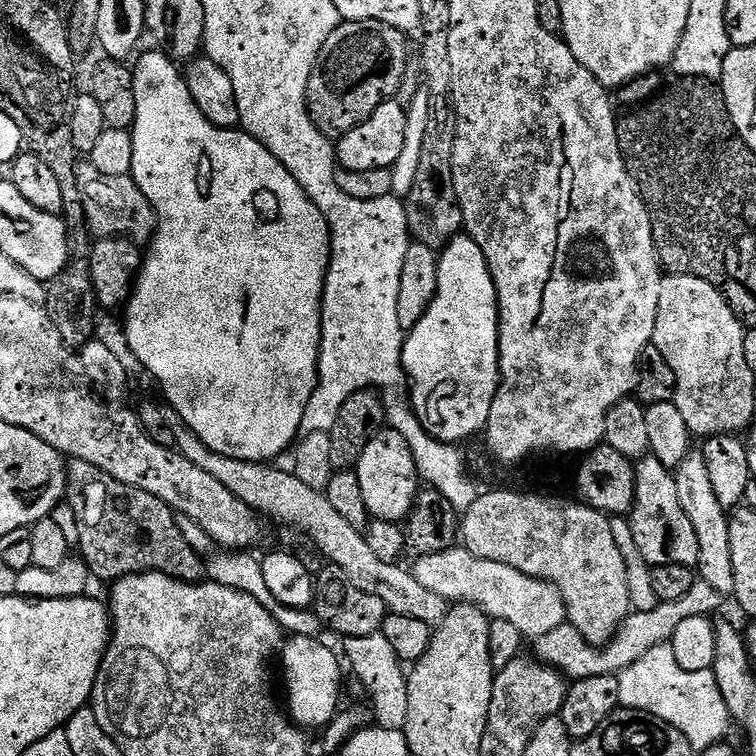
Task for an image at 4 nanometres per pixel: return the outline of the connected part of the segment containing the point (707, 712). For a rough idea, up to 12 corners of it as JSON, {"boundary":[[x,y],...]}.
{"boundary":[[669,643],[617,680],[621,707],[686,734],[693,753],[733,723],[714,672],[682,670]]}

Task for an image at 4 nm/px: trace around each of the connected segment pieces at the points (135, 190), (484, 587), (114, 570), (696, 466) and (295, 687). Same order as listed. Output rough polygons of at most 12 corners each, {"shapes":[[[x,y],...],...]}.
{"shapes":[[[76,165],[86,228],[144,246],[156,212],[131,175]],[[462,546],[410,570],[525,638],[567,621],[553,584]],[[69,459],[79,555],[115,582],[200,582],[206,560],[162,498]],[[703,451],[675,469],[678,498],[698,534],[699,579],[734,590],[729,513]],[[316,636],[283,645],[286,711],[305,730],[338,713],[340,660]]]}

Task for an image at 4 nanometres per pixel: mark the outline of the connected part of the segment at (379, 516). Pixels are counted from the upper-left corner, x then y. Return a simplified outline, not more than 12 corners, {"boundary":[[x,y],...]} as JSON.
{"boundary":[[387,426],[354,466],[369,517],[407,520],[421,491],[410,442]]}

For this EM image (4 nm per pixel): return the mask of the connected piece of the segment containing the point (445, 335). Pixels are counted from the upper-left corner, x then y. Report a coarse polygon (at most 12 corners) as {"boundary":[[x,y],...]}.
{"boundary":[[482,246],[443,248],[404,342],[412,408],[444,444],[485,431],[500,304]]}

